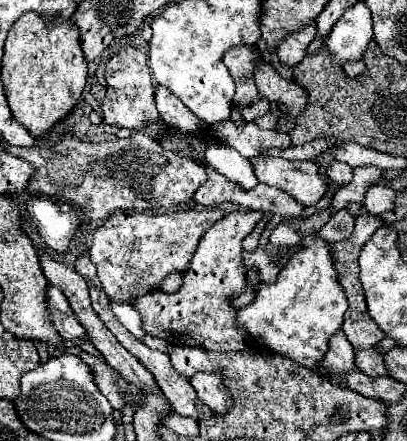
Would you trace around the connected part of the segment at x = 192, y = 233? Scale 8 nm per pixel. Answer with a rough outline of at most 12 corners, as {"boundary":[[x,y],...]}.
{"boundary":[[221,210],[113,214],[91,260],[131,304],[185,274]]}

